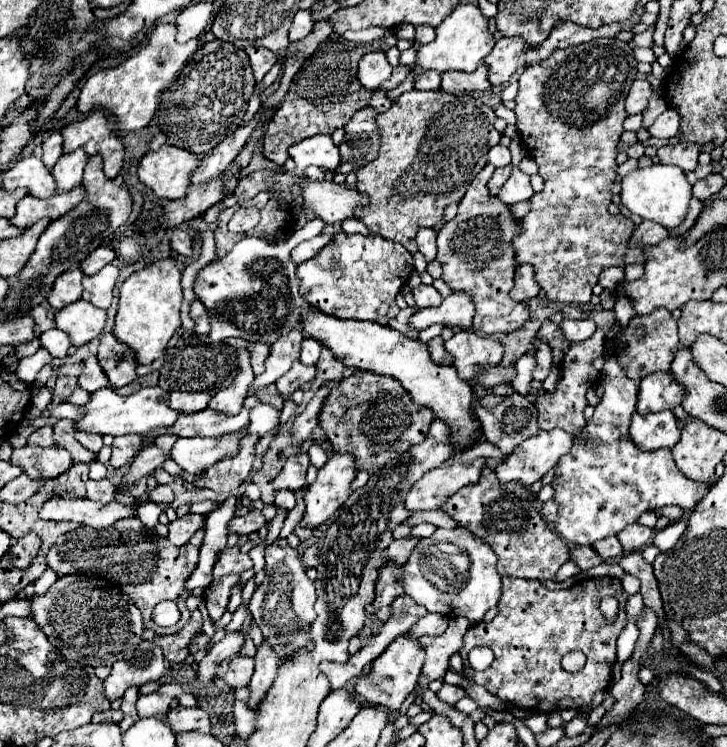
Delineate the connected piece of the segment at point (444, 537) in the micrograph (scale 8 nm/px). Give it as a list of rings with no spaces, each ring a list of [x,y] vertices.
[[[464,527],[436,529],[432,537],[420,539],[404,569],[404,591],[430,613],[446,617],[466,617],[480,623],[484,613],[496,607],[500,599],[500,575],[496,571],[496,553],[480,537]]]

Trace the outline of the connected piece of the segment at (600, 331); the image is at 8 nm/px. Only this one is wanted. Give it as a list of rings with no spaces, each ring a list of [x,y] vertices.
[[[602,309],[602,311],[596,313],[594,321],[596,321],[596,331],[594,331],[594,335],[592,335],[590,339],[580,341],[580,343],[570,343],[570,347],[568,347],[568,351],[566,351],[566,355],[564,355],[564,359],[562,359],[562,377],[560,377],[560,381],[558,381],[558,385],[556,385],[556,391],[538,397],[536,409],[538,409],[540,429],[546,429],[546,431],[548,431],[548,429],[560,427],[560,429],[564,429],[564,431],[568,431],[570,435],[576,437],[576,435],[580,435],[580,431],[586,427],[586,419],[584,419],[584,415],[582,415],[584,407],[588,405],[588,401],[586,401],[586,391],[598,381],[598,375],[600,375],[600,373],[592,367],[592,361],[594,361],[596,357],[600,357],[602,351],[604,351],[604,339],[606,339],[606,335],[608,335],[608,331],[612,329],[612,325],[616,323],[614,311]]]

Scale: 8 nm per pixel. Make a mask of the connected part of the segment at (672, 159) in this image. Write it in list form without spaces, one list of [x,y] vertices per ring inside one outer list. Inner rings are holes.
[[[674,143],[674,145],[664,145],[658,149],[658,159],[660,163],[670,163],[678,165],[680,169],[694,171],[698,165],[698,155],[700,155],[700,145],[698,143]]]

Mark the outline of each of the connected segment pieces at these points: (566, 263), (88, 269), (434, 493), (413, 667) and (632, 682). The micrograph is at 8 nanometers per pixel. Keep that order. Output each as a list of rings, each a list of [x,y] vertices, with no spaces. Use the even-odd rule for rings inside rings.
[[[610,37],[610,39],[594,39],[590,43],[580,43],[580,45],[570,45],[570,47],[564,47],[564,49],[556,49],[552,53],[552,57],[548,57],[548,61],[542,61],[540,65],[530,65],[528,69],[524,69],[524,73],[520,75],[518,83],[520,83],[520,89],[518,89],[518,95],[516,95],[516,127],[518,127],[518,137],[522,141],[522,149],[538,163],[538,173],[540,177],[544,179],[544,189],[540,193],[534,193],[530,197],[530,211],[520,219],[520,233],[514,237],[514,249],[516,249],[516,265],[522,265],[522,263],[530,263],[534,267],[534,273],[536,273],[536,281],[538,285],[544,289],[546,297],[550,301],[560,301],[560,303],[566,303],[566,305],[586,305],[592,297],[592,287],[598,283],[598,275],[602,269],[610,267],[610,265],[618,265],[618,267],[626,267],[630,263],[644,263],[644,247],[642,245],[634,245],[632,243],[632,231],[634,231],[634,223],[632,219],[624,217],[624,215],[612,215],[608,213],[608,205],[612,201],[612,185],[616,181],[616,153],[618,153],[618,141],[620,141],[620,135],[624,133],[624,127],[622,127],[622,121],[628,117],[626,109],[624,109],[624,101],[626,101],[626,95],[628,95],[628,89],[632,85],[632,81],[636,79],[636,69],[632,69],[632,65],[636,63],[634,59],[634,51],[630,47],[630,43],[624,43],[616,37]]]
[[[100,247],[100,249],[96,249],[96,251],[92,251],[82,263],[80,263],[80,267],[82,267],[82,271],[84,271],[84,275],[94,275],[98,269],[102,269],[106,263],[110,263],[110,261],[114,261],[114,251],[110,249],[110,247]]]
[[[476,459],[472,463],[452,463],[430,469],[422,475],[420,481],[412,485],[406,495],[406,507],[410,511],[420,509],[440,509],[452,493],[466,485],[476,485],[480,471],[486,467],[488,459]]]
[[[408,633],[400,635],[396,641],[392,641],[382,655],[378,655],[372,661],[372,671],[368,675],[362,675],[356,683],[356,691],[372,705],[384,705],[392,711],[398,711],[402,701],[408,697],[408,693],[414,691],[420,669],[424,663],[424,649],[420,647],[418,639],[412,639]]]
[[[630,657],[630,659],[624,661],[622,677],[610,689],[610,694],[616,697],[616,705],[610,713],[604,715],[598,729],[606,727],[610,723],[621,723],[643,701],[646,687],[638,679],[640,667],[642,667],[642,659]]]

